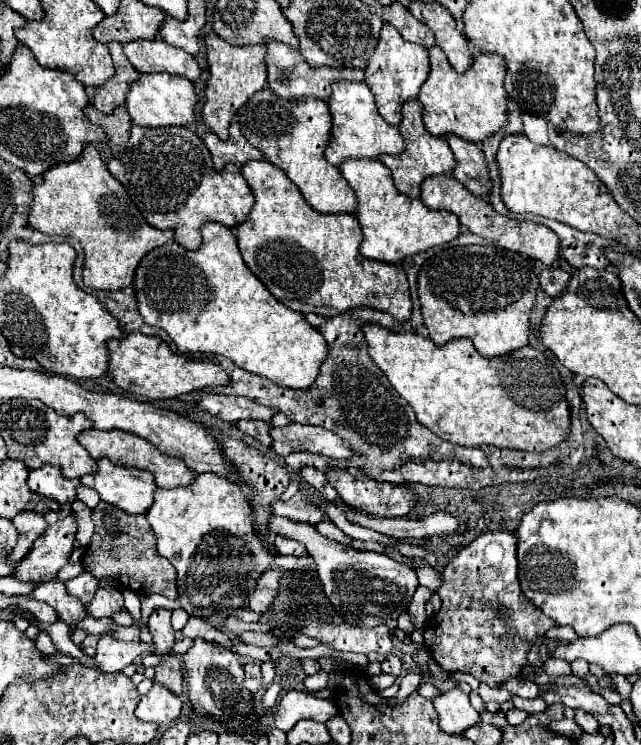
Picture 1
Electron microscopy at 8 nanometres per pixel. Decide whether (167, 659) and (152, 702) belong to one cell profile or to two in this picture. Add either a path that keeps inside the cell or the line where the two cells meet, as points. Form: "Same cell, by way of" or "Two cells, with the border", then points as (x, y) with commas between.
Two cells, with the border (155, 683), (163, 684), (166, 688), (168, 688), (168, 690), (175, 692), (179, 696), (182, 696)

